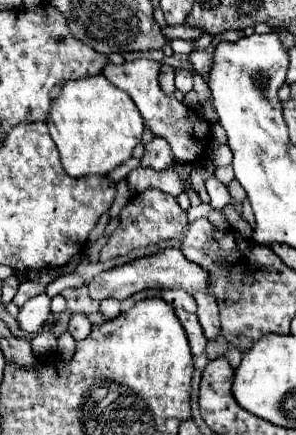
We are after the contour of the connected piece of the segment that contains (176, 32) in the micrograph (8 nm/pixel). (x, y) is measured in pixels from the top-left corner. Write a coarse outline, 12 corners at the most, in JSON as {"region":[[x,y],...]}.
{"region":[[166,25],[162,35],[166,41],[196,39],[202,33],[188,25]]}

